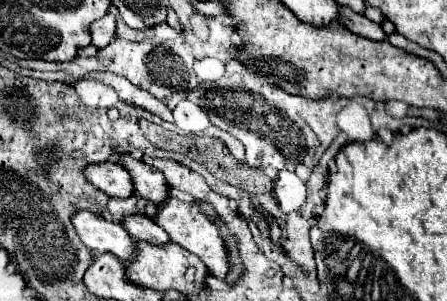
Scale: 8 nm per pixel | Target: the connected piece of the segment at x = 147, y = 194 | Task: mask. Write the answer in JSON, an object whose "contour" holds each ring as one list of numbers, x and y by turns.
{"contour":[[129,154,121,156,121,164,129,170,133,182,135,182,135,194,153,202,155,206,161,206,163,202,167,202,169,198,169,186,167,180,163,176,163,172,159,172,157,168,133,160]]}

